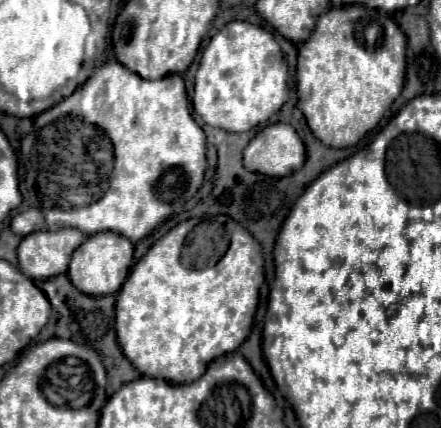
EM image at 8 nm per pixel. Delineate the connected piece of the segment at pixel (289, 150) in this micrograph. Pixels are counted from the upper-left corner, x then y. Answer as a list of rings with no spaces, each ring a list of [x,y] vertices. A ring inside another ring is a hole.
[[[290,124],[266,126],[244,150],[244,166],[250,172],[288,176],[304,164],[304,144]]]

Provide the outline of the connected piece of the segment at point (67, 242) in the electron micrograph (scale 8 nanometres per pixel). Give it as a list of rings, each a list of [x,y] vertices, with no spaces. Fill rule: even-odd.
[[[76,228],[24,236],[18,246],[18,268],[30,280],[46,280],[64,274],[72,252],[84,242],[84,238],[86,236]]]

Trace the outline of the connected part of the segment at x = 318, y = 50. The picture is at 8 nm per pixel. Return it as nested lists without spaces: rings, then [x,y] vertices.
[[[350,4],[332,8],[320,16],[312,36],[298,48],[298,108],[304,112],[314,136],[332,148],[348,148],[360,142],[382,120],[390,104],[400,96],[406,70],[406,36],[386,12]]]

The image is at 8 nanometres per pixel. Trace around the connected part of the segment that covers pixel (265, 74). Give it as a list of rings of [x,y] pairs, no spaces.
[[[228,22],[208,42],[196,72],[194,110],[208,126],[228,132],[248,132],[266,122],[288,100],[288,66],[280,58],[280,46],[272,32],[252,22]]]

